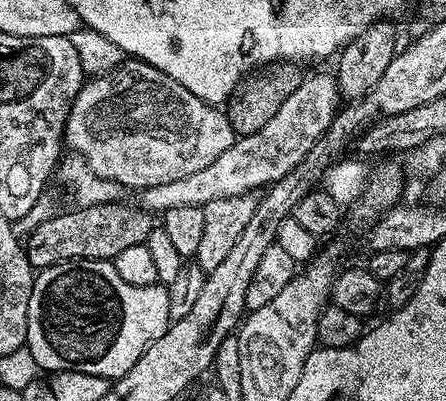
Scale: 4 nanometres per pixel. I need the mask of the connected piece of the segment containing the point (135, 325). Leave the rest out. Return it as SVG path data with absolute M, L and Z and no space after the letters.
M114 260L62 261L42 270L36 276L33 283L33 291L29 295L29 323L27 324L26 347L32 353L33 359L36 360L40 370L45 371L47 369L46 371L50 371L51 373L85 371L85 375L101 375L108 379L118 379L127 374L129 367L133 367L133 363L137 363L137 359L141 359L141 355L151 344L157 339L161 339L161 335L165 335L165 331L169 328L171 322L171 316L169 315L169 295L162 284L156 283L149 287L137 287L133 283L125 283L125 279L121 279L121 275L117 275L117 267Z

